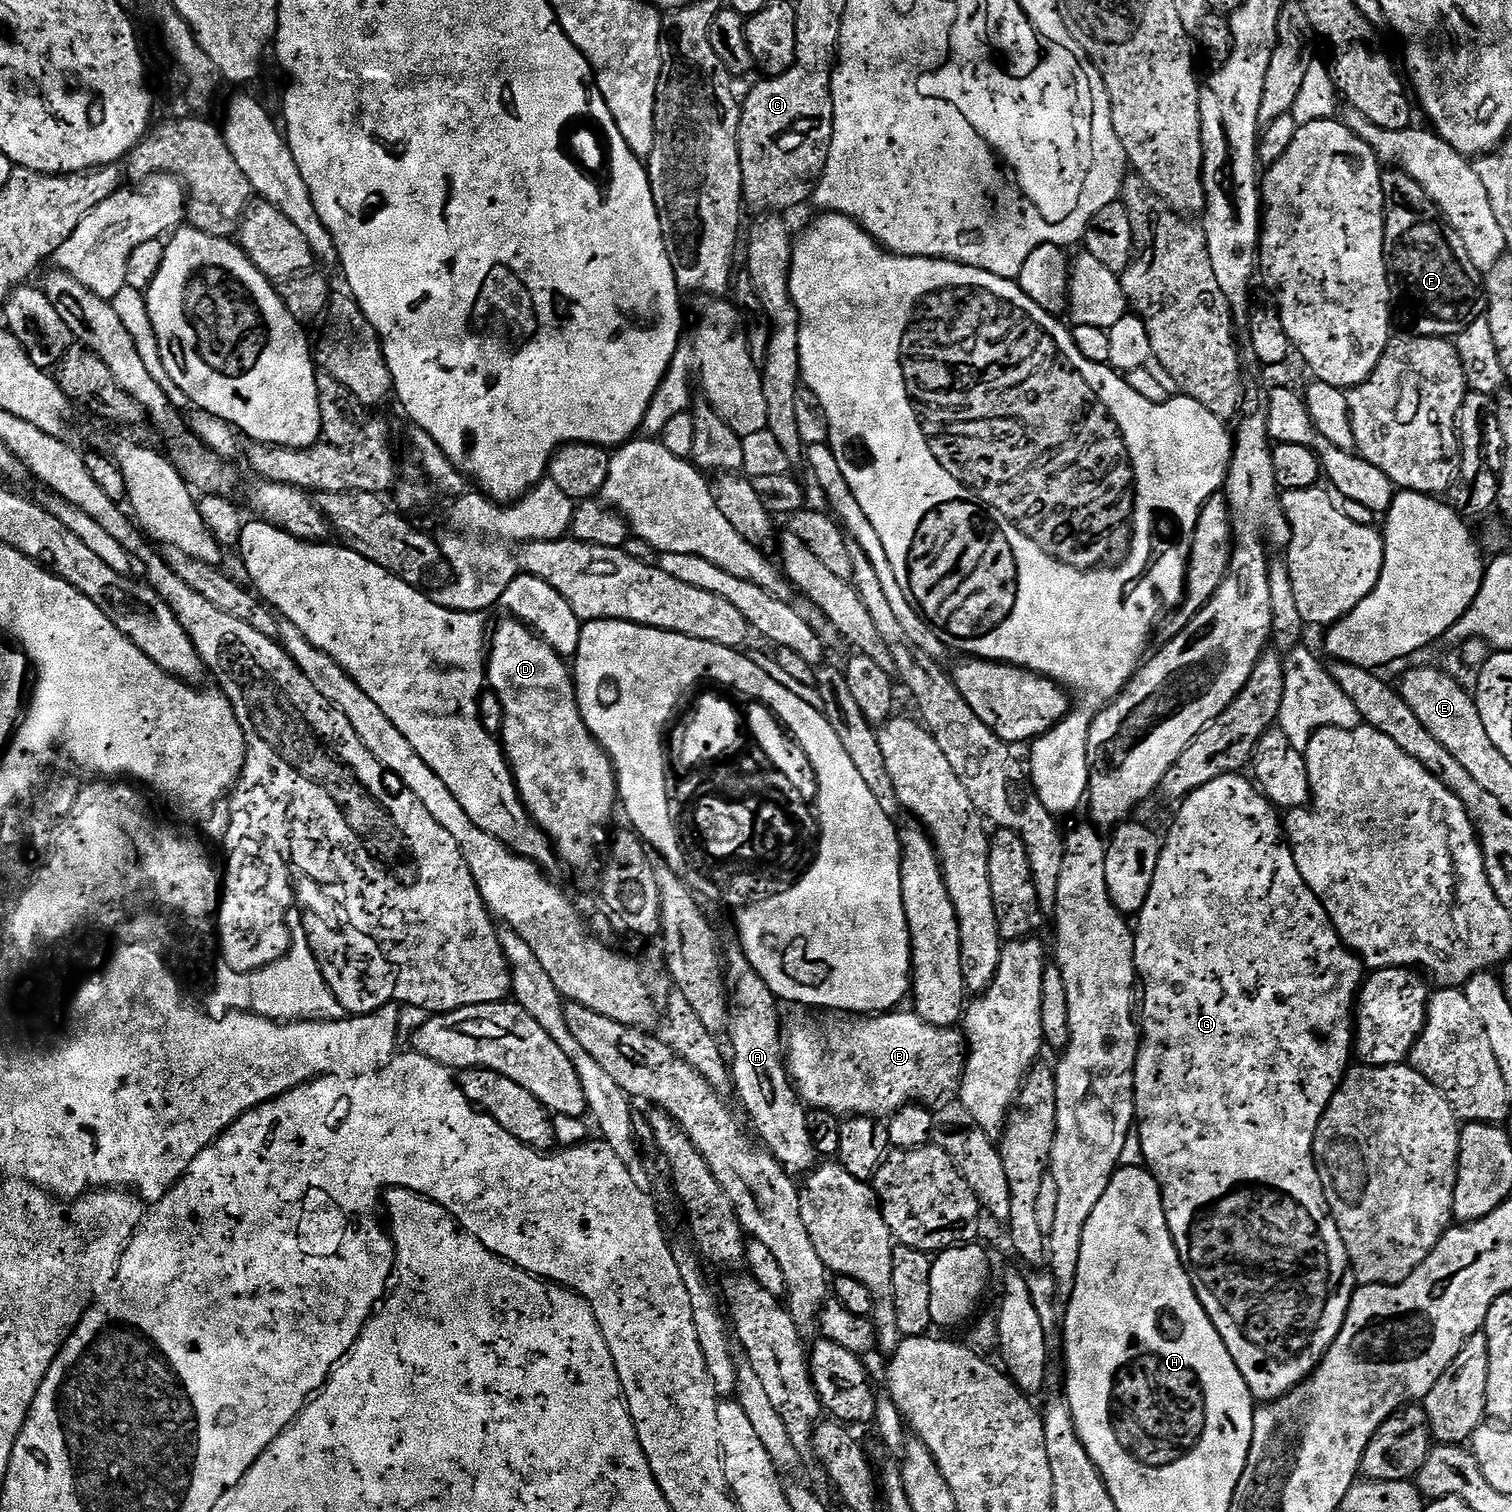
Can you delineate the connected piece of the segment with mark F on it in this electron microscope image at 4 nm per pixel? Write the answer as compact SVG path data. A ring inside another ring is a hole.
M1381 171L1380 185L1384 191L1384 265L1388 271L1391 307L1395 315L1396 312L1400 315L1400 320L1408 327L1405 329L1409 333L1418 336L1455 337L1460 329L1472 323L1477 315L1476 292L1478 296L1478 288L1477 285L1476 288L1472 285L1467 270L1460 265L1461 257L1446 231L1446 224L1440 215L1440 210L1436 203L1425 194L1422 186L1418 186L1418 182L1414 182L1414 178L1410 178L1405 172Z

